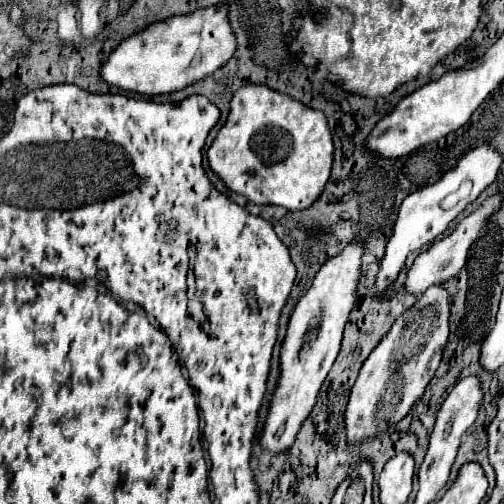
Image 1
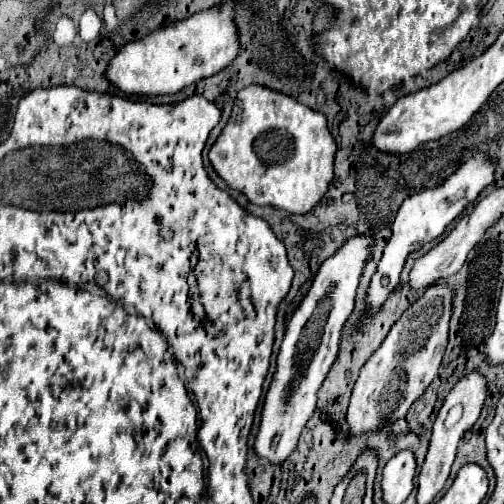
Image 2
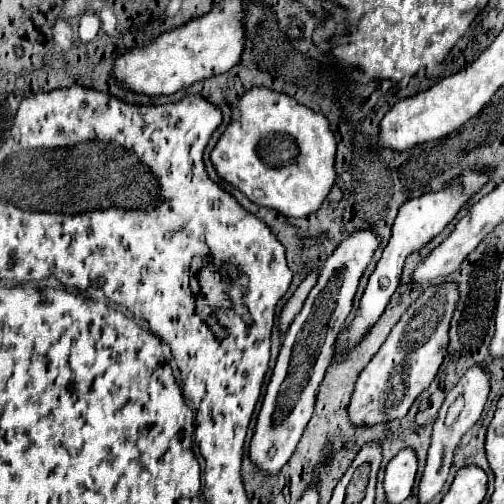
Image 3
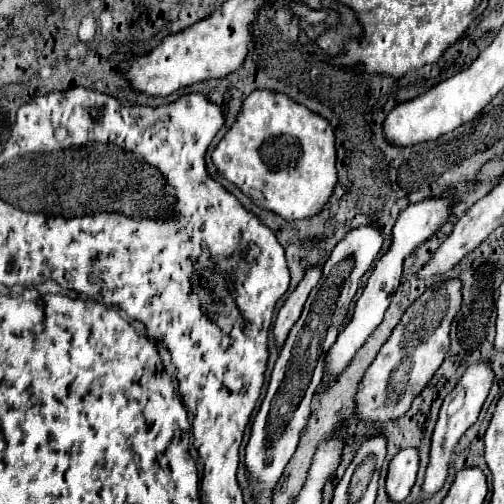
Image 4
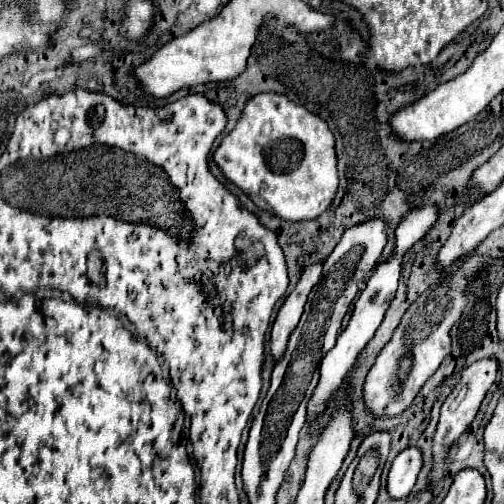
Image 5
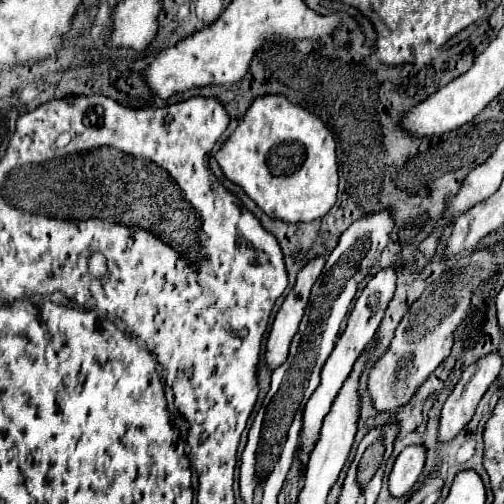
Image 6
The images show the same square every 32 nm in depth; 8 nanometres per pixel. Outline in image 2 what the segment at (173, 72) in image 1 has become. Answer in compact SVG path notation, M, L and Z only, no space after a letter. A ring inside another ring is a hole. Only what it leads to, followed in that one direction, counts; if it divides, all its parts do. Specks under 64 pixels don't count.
M222 2L184 20L164 24L154 32L124 44L112 56L104 76L128 94L174 94L232 64L238 52L238 30L234 28L232 18L232 2Z

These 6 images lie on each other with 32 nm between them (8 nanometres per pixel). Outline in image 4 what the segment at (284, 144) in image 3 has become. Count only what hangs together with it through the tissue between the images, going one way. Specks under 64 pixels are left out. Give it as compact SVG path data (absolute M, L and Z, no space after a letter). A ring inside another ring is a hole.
M254 90L244 98L234 124L212 152L212 162L218 172L232 184L236 184L256 206L272 210L286 220L300 220L304 216L316 216L330 198L336 186L336 148L334 132L330 124L310 112L306 106L296 104L286 94L270 90Z

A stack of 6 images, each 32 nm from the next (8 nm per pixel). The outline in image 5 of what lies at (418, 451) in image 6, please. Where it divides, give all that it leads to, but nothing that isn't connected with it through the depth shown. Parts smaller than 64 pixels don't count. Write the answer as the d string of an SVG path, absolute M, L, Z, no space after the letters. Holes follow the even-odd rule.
M416 446L402 450L388 472L388 494L396 500L406 498L416 484L416 476L422 468L422 452Z

